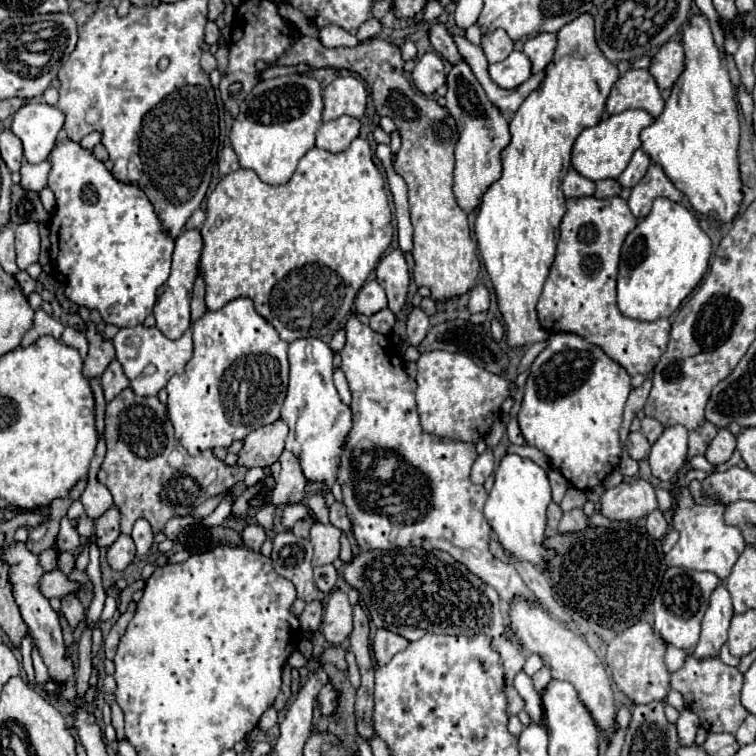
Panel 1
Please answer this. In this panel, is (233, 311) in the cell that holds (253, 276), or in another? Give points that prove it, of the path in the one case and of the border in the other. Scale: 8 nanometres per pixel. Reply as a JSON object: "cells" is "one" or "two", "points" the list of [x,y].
{"cells":"two","points":[[208,310],[219,310],[222,306],[236,298],[250,298],[254,303],[256,312],[276,328],[284,342],[289,343]]}

